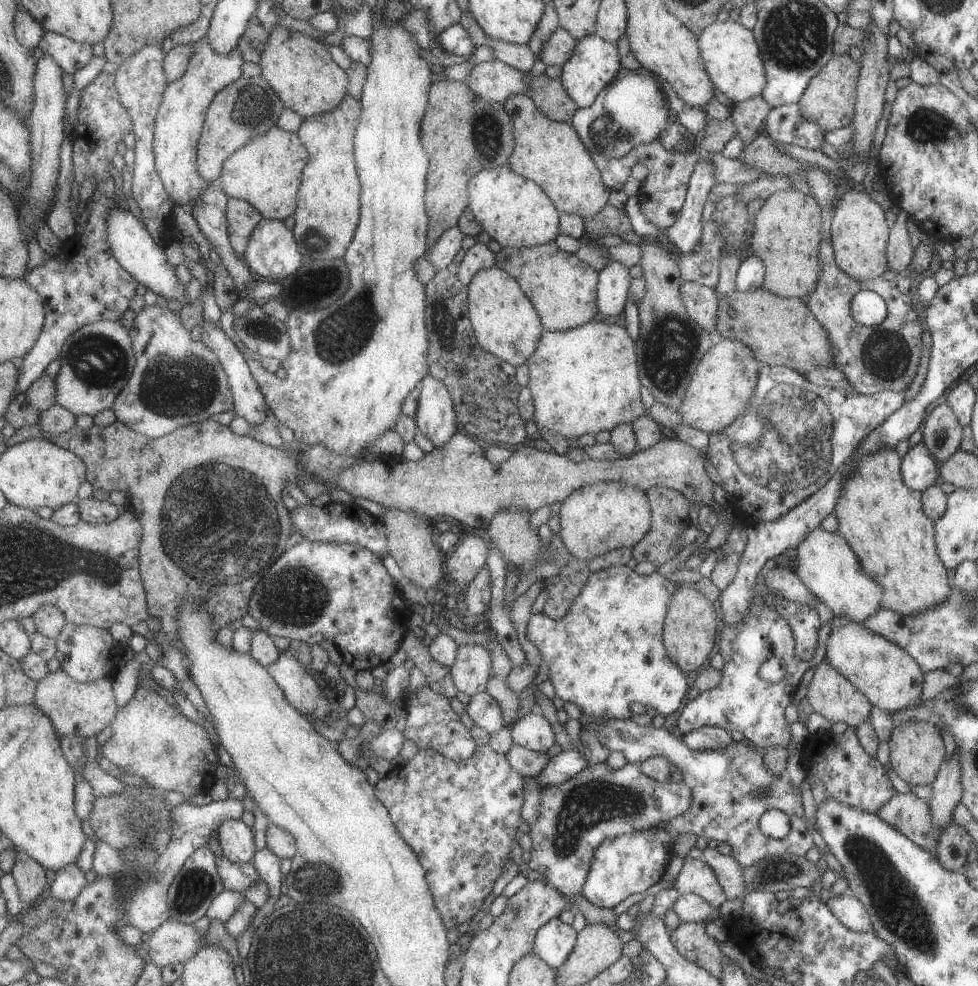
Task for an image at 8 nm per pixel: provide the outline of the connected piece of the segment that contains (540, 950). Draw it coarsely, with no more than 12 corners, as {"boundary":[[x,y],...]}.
{"boundary":[[553,917],[537,929],[532,952],[555,970],[576,932]]}

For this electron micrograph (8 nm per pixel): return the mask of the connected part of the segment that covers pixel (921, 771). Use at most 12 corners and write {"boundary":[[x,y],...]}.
{"boundary":[[927,721],[894,726],[888,761],[911,785],[930,785],[945,758]]}

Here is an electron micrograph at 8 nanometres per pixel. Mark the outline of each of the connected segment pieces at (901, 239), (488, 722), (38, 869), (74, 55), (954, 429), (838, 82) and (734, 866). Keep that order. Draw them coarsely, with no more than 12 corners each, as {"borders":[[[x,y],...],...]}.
{"borders":[[[898,209],[888,229],[887,269],[897,275],[909,266],[914,249],[905,228],[906,212]],[[486,691],[464,709],[489,734],[504,726],[498,702]],[[17,851],[12,873],[29,906],[48,887],[45,867]],[[47,31],[39,46],[75,74],[93,60],[93,45]],[[945,402],[920,440],[939,465],[960,449],[962,426]],[[833,54],[797,102],[823,132],[852,122],[859,64]],[[714,846],[700,854],[727,899],[743,896],[742,868]]]}

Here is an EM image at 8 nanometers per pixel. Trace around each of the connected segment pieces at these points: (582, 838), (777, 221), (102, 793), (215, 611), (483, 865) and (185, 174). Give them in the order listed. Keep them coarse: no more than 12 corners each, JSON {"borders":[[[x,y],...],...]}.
{"borders":[[[638,763],[541,787],[530,859],[566,898],[594,848],[690,806]],[[791,189],[764,200],[750,252],[761,288],[806,300],[818,276],[821,209]],[[86,740],[83,776],[97,799],[122,793],[126,784],[99,766],[99,744]],[[216,418],[46,435],[144,524],[146,639],[249,612],[289,550],[291,452]],[[487,744],[419,748],[374,794],[446,930],[522,835],[524,778]],[[196,43],[168,84],[156,120],[156,167],[175,204],[193,212],[211,186],[198,167],[217,93],[243,58]]]}

